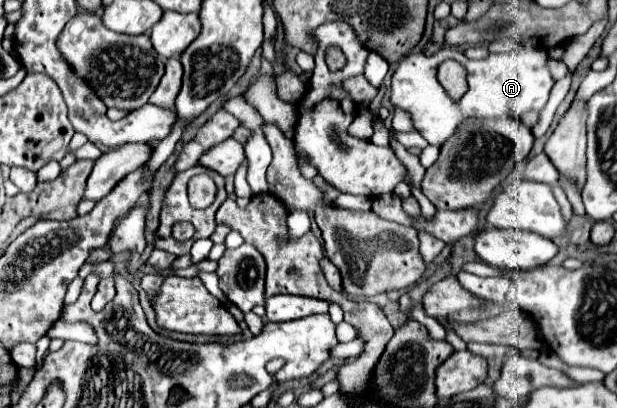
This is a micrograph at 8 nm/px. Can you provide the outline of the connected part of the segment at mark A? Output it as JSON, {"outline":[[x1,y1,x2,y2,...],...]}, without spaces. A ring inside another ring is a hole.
{"outline":[[440,49,430,57,424,53,410,53,400,61,396,73,392,75,390,103,392,107,398,107,412,117,414,129,430,145,440,147,448,137,454,135,456,127,464,120,508,119,508,116,512,115,512,117,519,117,522,121,522,115,530,109,536,109,536,112,540,114,540,109,548,101,548,93,552,85,554,81,550,77,544,51,530,51,530,61,526,61,526,57,522,57,520,53,498,53,498,55,488,55,482,61,470,61,458,49,454,51],[446,59,454,59,462,63,468,71,470,89,458,103,454,103,448,97,448,93,436,79,436,67]]}

